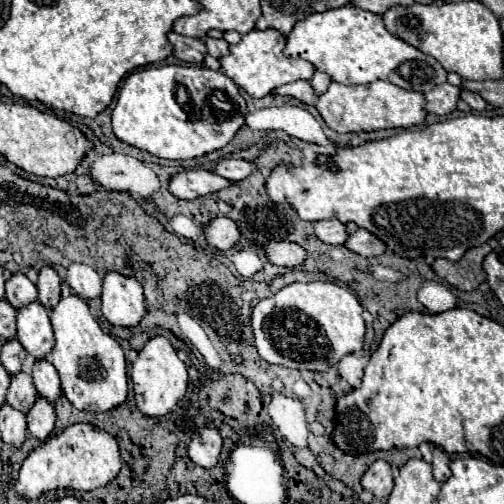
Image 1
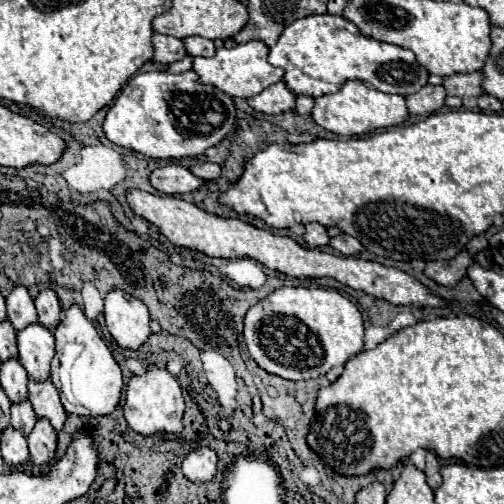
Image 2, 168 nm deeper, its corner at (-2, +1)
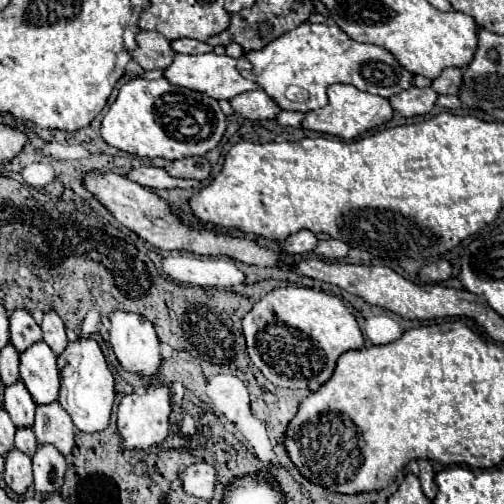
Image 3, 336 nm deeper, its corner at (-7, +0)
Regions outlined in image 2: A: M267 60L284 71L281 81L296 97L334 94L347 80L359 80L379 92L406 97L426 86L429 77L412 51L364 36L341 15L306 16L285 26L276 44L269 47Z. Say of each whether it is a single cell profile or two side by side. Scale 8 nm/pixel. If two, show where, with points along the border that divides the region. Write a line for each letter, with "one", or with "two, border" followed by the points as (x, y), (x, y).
A: one

